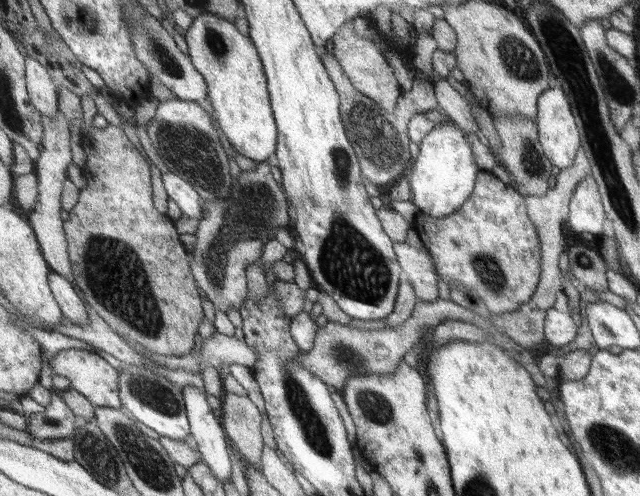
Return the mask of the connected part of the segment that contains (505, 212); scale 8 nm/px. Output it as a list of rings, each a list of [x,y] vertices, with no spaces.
[[[480,170],[476,178],[475,190],[462,206],[443,218],[435,218],[427,213],[417,211],[412,223],[421,245],[430,252],[431,262],[438,275],[448,286],[451,281],[458,281],[475,291],[483,301],[490,314],[503,314],[514,311],[527,302],[539,285],[542,270],[542,244],[535,224],[527,214],[527,206],[522,197],[500,183],[494,175]]]

